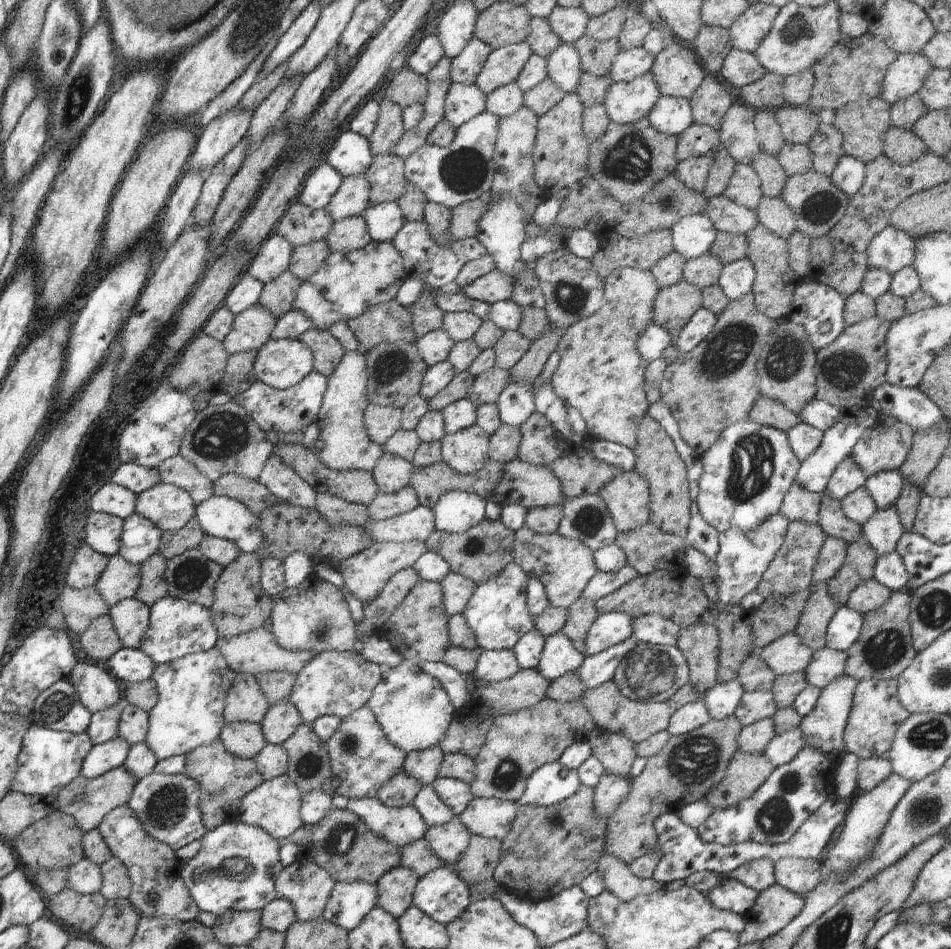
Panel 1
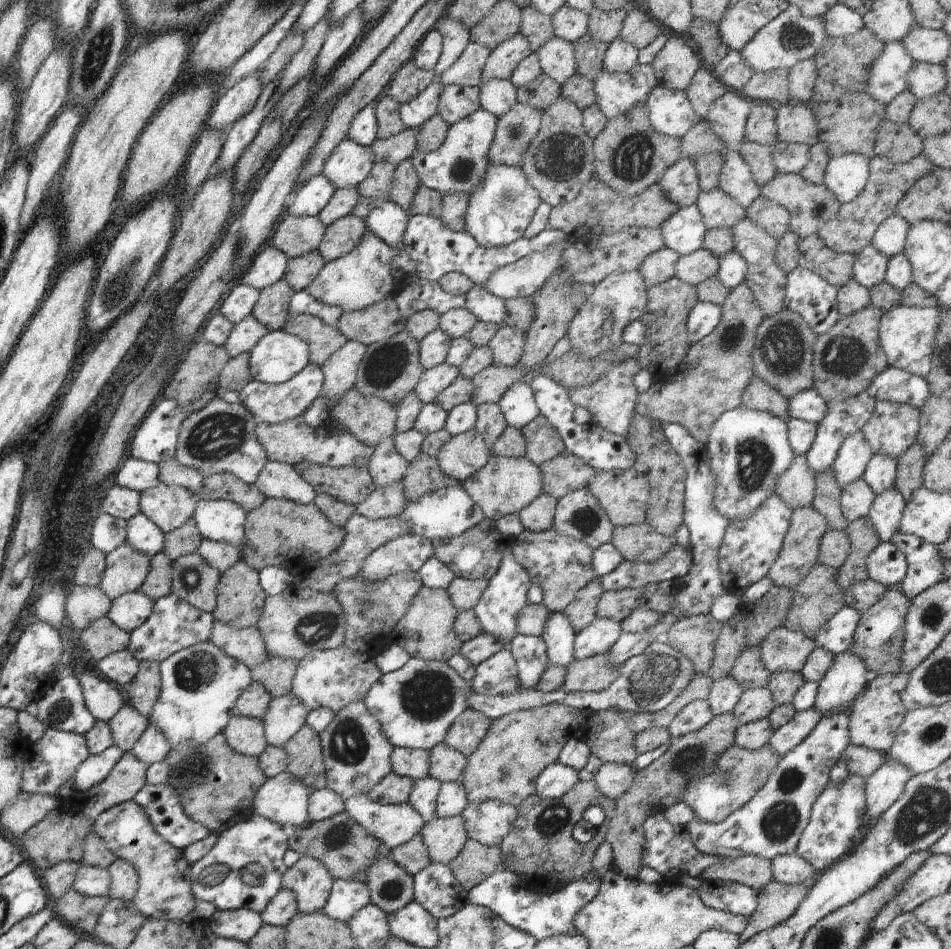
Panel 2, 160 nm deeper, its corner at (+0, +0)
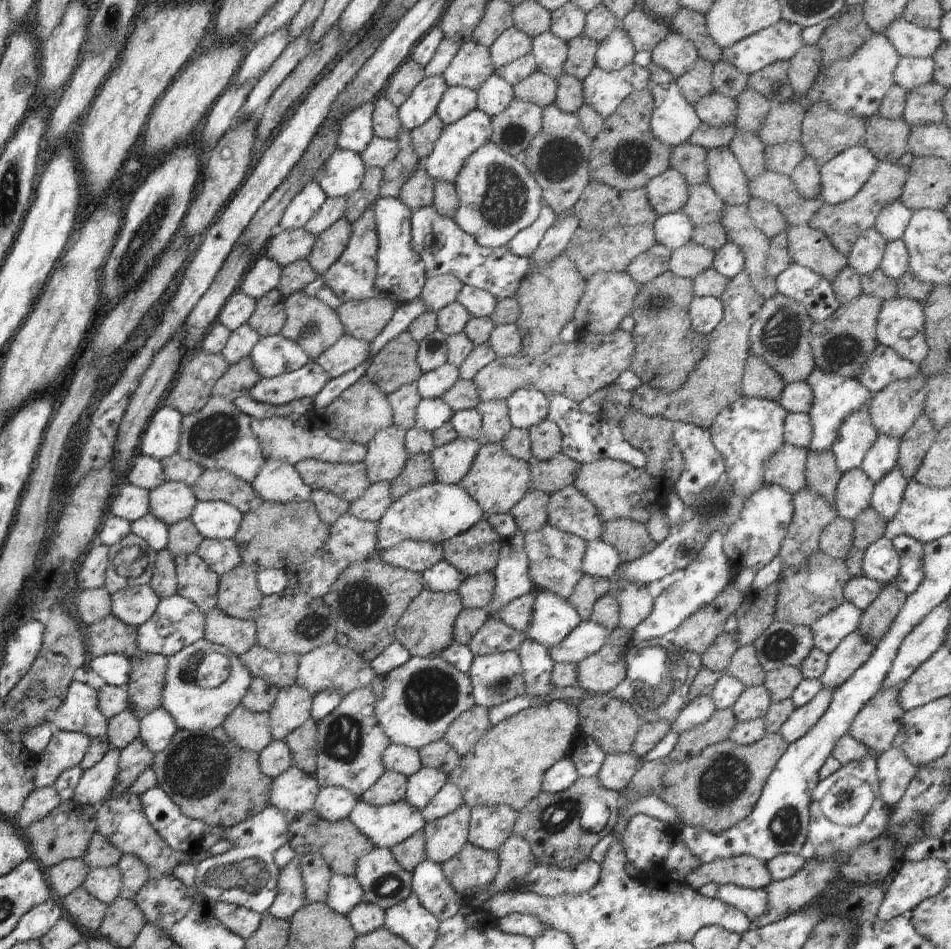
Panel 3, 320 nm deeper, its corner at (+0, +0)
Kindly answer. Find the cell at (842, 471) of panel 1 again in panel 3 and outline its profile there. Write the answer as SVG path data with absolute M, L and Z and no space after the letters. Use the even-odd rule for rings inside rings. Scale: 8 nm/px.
M864 406L858 412L848 414L848 418L844 418L844 424L840 426L831 450L840 473L861 468L868 450L879 436L872 428L868 410L869 406Z

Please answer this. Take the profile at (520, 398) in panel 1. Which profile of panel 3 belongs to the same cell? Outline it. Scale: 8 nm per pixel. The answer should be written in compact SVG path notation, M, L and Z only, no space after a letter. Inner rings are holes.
M538 389L516 390L505 402L513 427L528 430L548 417L548 397Z

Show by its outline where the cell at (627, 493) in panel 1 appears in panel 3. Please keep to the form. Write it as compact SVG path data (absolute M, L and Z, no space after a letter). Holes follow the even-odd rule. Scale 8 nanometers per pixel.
M609 459L581 465L573 486L594 504L602 521L629 519L644 525L650 520L653 497L662 489L646 469L639 470L620 460Z

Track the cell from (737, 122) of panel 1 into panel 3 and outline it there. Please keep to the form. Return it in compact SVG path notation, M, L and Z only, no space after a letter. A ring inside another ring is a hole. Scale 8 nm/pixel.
M715 91L693 104L693 108L702 122L712 126L732 124L736 122L736 114L738 114L736 98L723 96Z

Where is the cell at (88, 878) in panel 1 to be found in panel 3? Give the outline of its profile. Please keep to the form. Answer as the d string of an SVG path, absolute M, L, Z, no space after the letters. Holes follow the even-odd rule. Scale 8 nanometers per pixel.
M117 865L113 867L91 867L83 886L95 899L111 905L121 896L122 875Z

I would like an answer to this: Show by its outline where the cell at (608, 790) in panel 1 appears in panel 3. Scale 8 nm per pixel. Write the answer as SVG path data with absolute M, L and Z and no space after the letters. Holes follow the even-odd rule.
M608 754L604 758L597 778L608 790L622 792L627 789L641 763L640 758L630 754Z

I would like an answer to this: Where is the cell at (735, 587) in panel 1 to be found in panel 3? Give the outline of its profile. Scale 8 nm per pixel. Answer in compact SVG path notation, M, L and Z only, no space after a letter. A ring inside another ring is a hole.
M764 485L756 494L745 500L740 518L734 520L734 524L723 534L724 556L728 560L733 581L742 568L757 573L778 556L782 540L792 523L794 515L792 500L793 496L777 485Z

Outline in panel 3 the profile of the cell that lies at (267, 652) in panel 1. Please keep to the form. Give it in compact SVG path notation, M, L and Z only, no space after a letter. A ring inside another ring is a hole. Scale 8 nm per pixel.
M220 609L205 614L205 635L208 642L225 646L235 655L243 655L257 642L255 621L228 616Z

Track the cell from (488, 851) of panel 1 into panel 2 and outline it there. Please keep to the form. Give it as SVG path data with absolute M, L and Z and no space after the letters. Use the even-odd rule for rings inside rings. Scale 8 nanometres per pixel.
M468 839L460 854L448 866L465 891L490 878L504 864L501 848L489 847Z

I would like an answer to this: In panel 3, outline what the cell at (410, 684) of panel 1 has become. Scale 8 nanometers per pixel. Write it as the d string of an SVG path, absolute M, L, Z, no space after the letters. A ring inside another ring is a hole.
M411 657L406 664L384 674L376 675L370 685L374 694L374 712L384 735L390 743L405 745L420 750L428 744L443 740L448 728L465 712L472 709L476 702L467 674L460 672L441 657Z

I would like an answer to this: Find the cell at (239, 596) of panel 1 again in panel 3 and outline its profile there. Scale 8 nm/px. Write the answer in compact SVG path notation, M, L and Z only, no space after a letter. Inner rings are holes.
M240 564L230 572L219 575L219 587L217 590L217 608L228 616L244 619L256 620L257 610L261 605L264 595L257 585L256 573L247 565Z

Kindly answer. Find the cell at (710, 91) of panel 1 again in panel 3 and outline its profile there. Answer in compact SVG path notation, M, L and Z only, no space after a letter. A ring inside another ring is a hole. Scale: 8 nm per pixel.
M699 59L695 68L690 69L689 72L675 80L680 92L682 92L682 96L686 98L689 104L696 104L696 102L700 102L702 98L706 98L706 96L710 96L714 92L712 72L713 64Z

